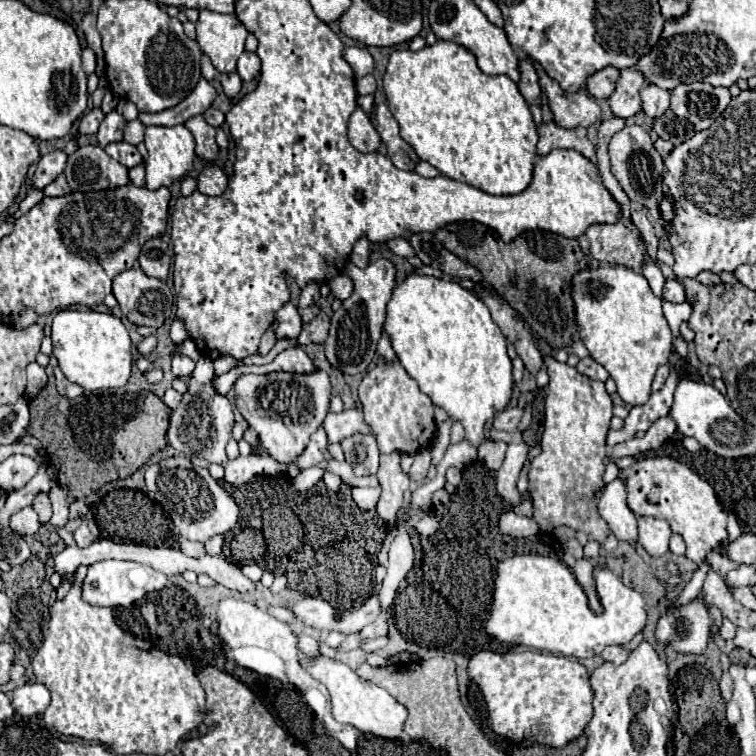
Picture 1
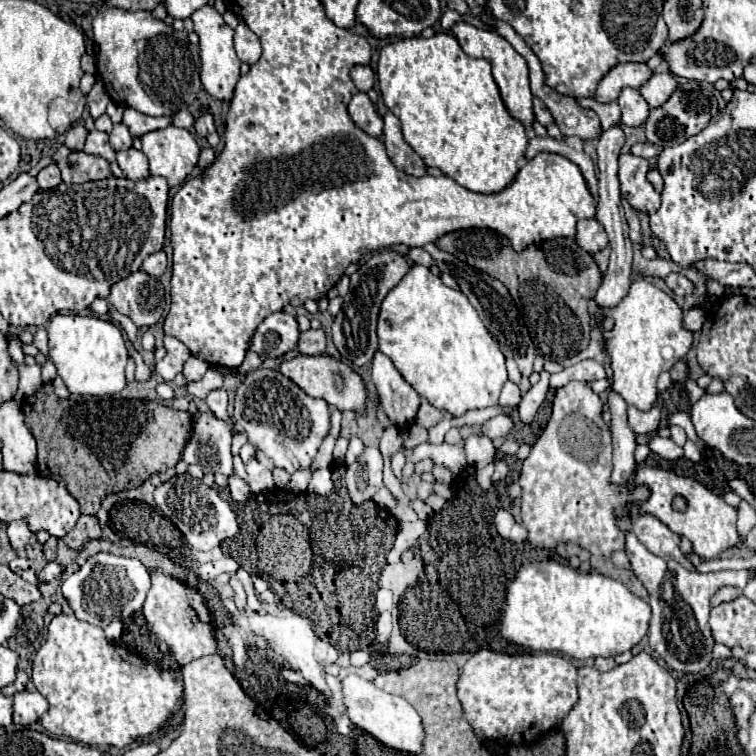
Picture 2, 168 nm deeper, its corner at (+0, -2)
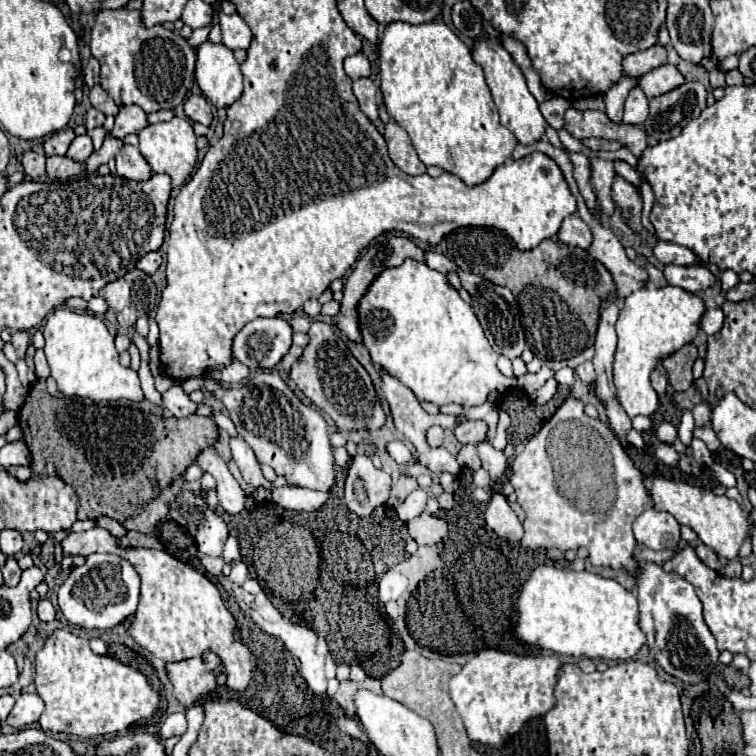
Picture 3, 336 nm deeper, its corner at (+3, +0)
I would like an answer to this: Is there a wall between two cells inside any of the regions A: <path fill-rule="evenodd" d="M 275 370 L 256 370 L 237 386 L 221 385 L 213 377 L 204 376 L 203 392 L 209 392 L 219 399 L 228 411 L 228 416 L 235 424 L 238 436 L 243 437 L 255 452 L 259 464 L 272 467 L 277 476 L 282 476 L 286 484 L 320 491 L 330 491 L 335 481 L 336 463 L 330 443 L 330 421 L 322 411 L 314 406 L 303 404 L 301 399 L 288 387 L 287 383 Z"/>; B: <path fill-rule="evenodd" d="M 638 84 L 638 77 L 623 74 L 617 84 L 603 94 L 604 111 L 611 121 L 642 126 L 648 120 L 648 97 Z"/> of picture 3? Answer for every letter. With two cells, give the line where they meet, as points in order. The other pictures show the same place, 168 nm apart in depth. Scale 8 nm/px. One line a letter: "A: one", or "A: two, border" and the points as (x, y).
A: one
B: two, border (637, 86), (628, 93), (623, 103), (622, 122)

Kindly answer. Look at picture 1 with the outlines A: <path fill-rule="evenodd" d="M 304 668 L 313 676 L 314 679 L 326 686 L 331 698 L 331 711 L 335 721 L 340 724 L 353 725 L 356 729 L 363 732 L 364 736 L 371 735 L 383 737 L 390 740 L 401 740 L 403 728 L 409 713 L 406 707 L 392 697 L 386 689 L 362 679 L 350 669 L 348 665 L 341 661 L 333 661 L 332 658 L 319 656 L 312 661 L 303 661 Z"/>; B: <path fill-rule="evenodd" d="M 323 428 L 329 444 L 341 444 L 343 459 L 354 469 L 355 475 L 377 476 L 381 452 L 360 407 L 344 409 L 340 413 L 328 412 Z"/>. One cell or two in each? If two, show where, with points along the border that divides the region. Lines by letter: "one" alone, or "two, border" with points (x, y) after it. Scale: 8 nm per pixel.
A: one
B: two, border (372, 435), (355, 432), (348, 436), (341, 444)

